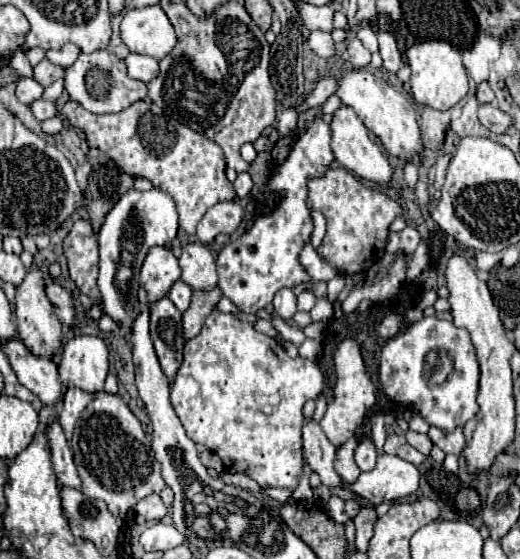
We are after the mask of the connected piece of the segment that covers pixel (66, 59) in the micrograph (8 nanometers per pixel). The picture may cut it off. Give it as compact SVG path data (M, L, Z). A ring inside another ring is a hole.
M67 44L63 50L49 50L49 52L47 52L47 58L49 58L51 62L63 64L63 66L73 64L73 60L77 60L77 56L79 56L79 48L73 46L73 44Z

